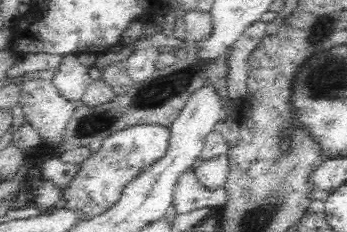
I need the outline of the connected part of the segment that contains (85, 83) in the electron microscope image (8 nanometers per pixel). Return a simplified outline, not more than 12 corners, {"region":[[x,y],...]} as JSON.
{"region":[[77,55],[64,60],[51,80],[59,94],[82,106],[93,83]]}

